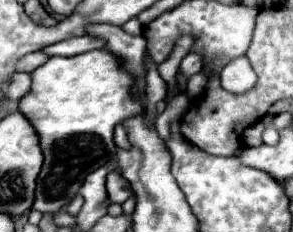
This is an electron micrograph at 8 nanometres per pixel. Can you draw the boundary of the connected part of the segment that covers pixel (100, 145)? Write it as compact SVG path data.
M91 50L69 58L53 56L31 76L33 88L29 96L19 102L19 110L35 124L45 154L45 164L37 178L33 210L53 214L73 200L91 170L97 170L115 158L115 126L131 116L139 116L143 104L131 94L131 88L135 88L137 82L109 50Z

